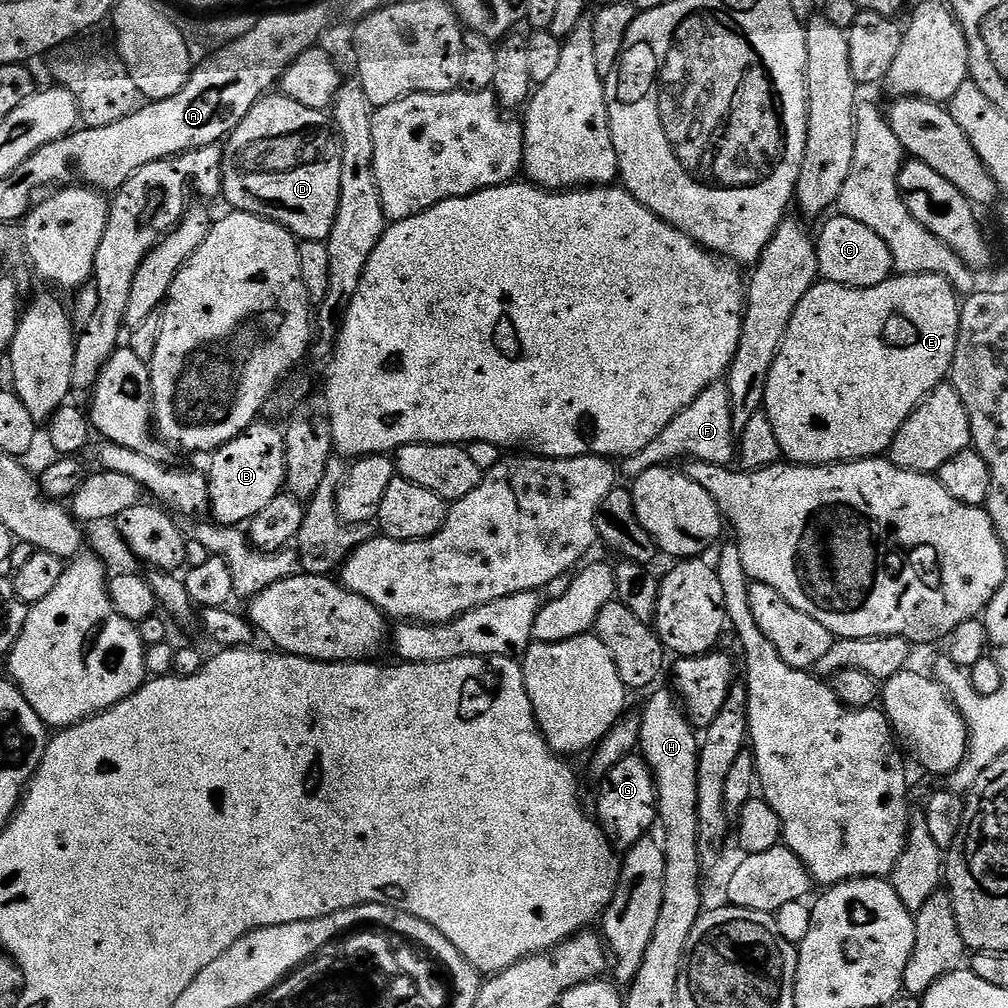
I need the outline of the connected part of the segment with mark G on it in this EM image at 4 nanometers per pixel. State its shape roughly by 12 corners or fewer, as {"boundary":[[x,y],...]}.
{"boundary":[[643,756],[599,777],[594,815],[613,849],[658,824],[656,783]]}

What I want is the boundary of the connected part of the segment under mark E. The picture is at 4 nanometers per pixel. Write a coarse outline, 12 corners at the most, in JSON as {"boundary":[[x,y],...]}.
{"boundary":[[934,274],[817,282],[763,411],[783,459],[880,458],[949,379]]}

